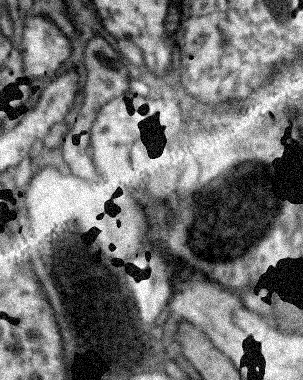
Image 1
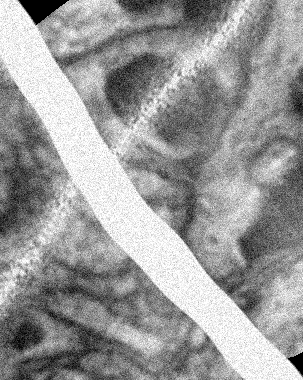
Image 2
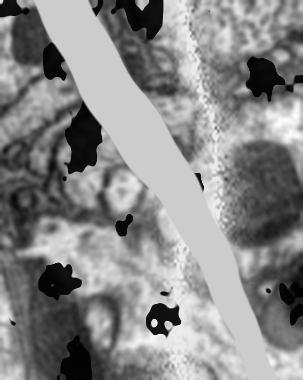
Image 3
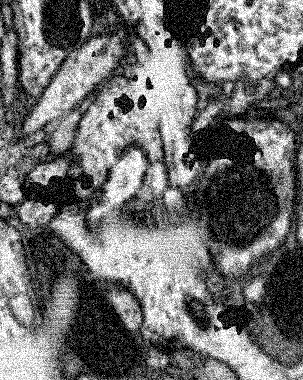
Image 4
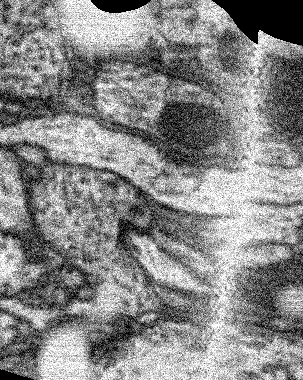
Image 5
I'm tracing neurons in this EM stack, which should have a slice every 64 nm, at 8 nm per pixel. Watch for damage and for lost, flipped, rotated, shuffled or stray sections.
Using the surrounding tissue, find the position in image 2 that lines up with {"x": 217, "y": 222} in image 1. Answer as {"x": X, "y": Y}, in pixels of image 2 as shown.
{"x": 187, "y": 110}

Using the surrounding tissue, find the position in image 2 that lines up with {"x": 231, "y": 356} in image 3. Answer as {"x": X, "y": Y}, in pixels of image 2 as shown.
{"x": 292, "y": 26}

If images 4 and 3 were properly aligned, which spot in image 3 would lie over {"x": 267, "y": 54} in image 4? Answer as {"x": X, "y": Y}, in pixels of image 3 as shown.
{"x": 273, "y": 23}

